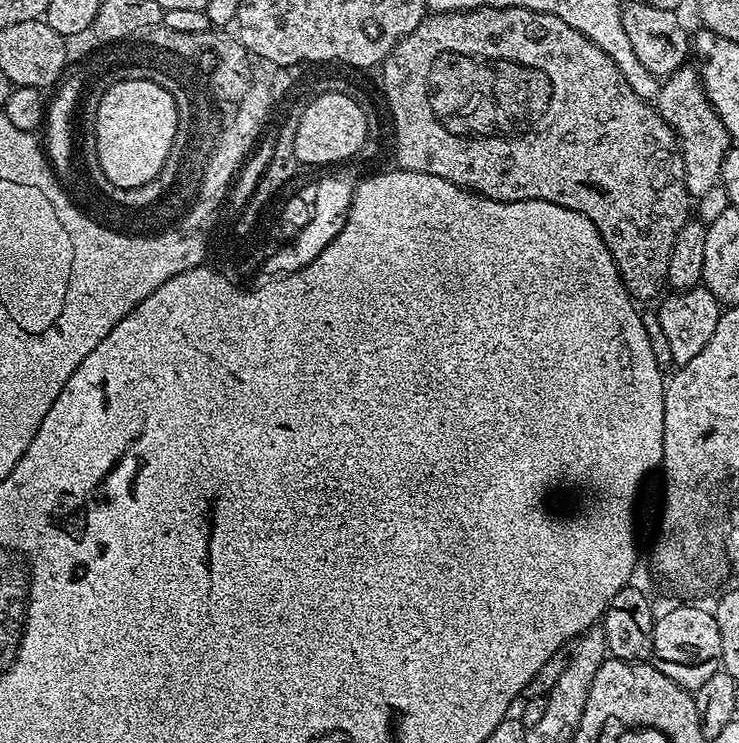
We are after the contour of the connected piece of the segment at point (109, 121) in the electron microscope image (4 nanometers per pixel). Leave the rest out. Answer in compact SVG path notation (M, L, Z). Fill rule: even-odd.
M149 80L120 81L106 91L98 107L96 126L97 160L114 186L137 188L162 170L175 132L178 110L174 98Z

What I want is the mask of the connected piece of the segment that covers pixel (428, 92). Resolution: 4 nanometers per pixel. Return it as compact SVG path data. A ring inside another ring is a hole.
M525 8L434 12L425 15L419 26L396 43L394 50L390 50L390 54L384 59L379 72L388 108L392 111L392 124L396 127L396 160L400 163L397 165L403 171L446 178L446 182L467 188L489 200L541 200L554 202L566 210L574 210L594 222L633 301L655 301L665 291L670 270L670 250L674 250L674 238L678 238L678 230L682 230L682 226L688 223L690 209L694 204L693 197L686 190L680 142L676 138L676 131L660 117L660 113L649 101L630 90L630 82L622 78L618 66L614 66L614 62L598 46L594 46L594 42L590 42L586 34L574 30L574 26L566 26L566 22L562 22L562 18L554 14Z

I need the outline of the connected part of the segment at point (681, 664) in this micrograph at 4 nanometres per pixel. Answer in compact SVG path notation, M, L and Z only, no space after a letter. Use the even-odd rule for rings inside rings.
M684 604L681 608L672 608L665 616L656 616L654 626L654 646L652 660L656 668L666 674L678 686L695 690L702 682L710 679L710 674L721 671L722 634L718 630L718 622L711 611L695 608L692 604Z

